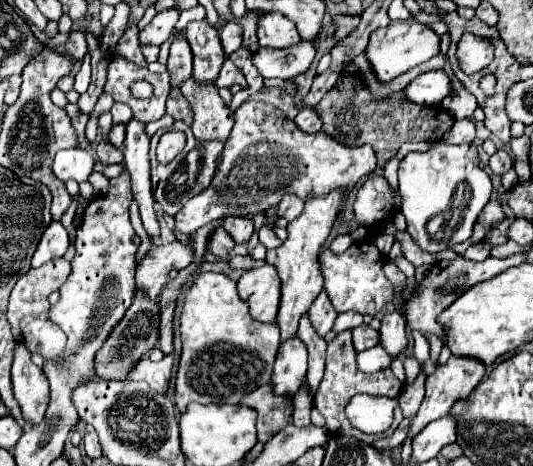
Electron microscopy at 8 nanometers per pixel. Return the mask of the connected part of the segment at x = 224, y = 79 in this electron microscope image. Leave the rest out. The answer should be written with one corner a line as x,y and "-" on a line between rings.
226,58
224,66
222,66
222,72
220,72
218,80
216,80
216,86
232,86
232,84
238,84
242,88
248,86
246,80
244,80
244,76
240,74
240,70

